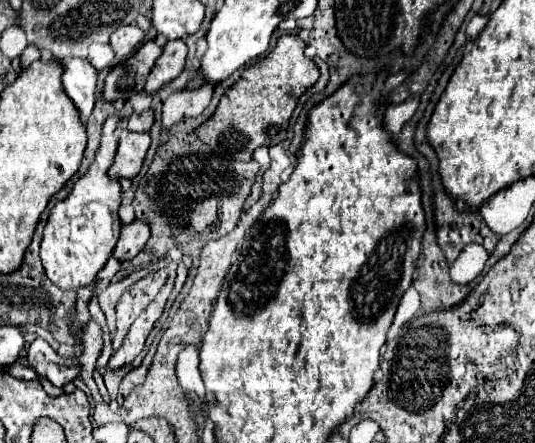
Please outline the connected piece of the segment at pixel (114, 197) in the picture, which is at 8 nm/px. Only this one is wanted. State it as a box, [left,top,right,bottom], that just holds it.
[40,115,120,291]

